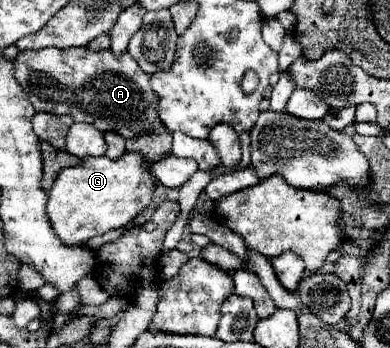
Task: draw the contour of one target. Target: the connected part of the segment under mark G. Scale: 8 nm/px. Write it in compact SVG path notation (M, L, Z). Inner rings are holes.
M126 152L118 160L106 156L84 158L80 166L64 168L50 192L46 214L56 236L66 246L84 246L90 238L124 228L152 200L156 178L140 168L140 156Z

